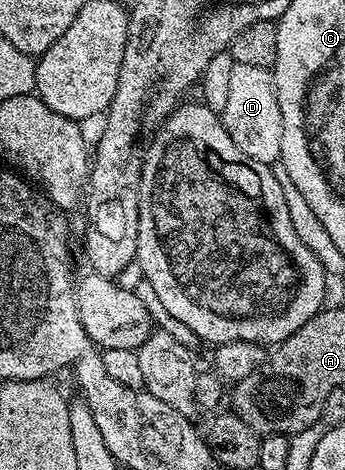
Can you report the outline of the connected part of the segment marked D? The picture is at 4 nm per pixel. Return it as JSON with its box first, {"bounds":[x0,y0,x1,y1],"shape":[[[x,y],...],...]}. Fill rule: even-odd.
{"bounds":[222,62,284,167],"shape":[[[236,62],[232,68],[228,100],[222,113],[222,127],[232,136],[232,144],[260,164],[273,167],[282,157],[280,140],[284,140],[284,120],[276,100],[276,78],[270,70]]]}

